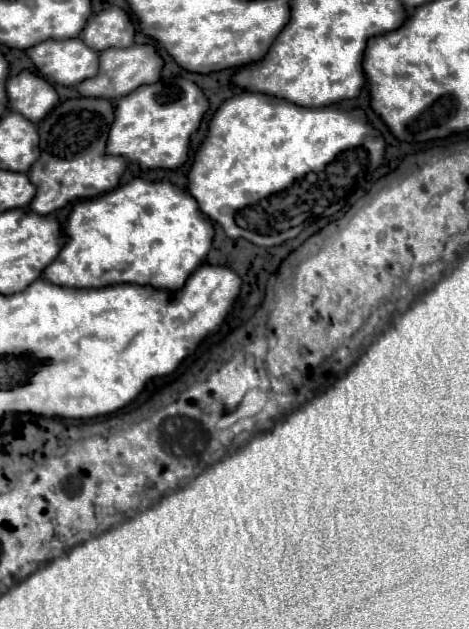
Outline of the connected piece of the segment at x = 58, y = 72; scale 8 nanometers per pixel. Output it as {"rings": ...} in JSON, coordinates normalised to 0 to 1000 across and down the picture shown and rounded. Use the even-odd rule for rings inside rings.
{"rings":[[[168,59],[100,62],[79,75],[66,75],[58,84],[79,116],[109,132],[151,138],[211,113],[211,81],[186,75]]]}

